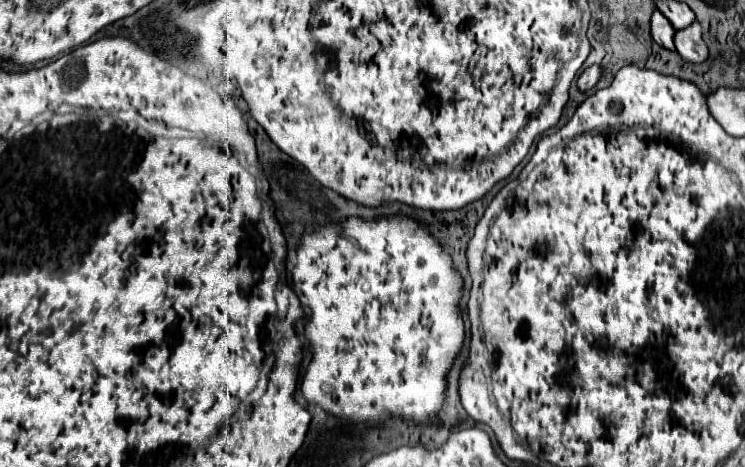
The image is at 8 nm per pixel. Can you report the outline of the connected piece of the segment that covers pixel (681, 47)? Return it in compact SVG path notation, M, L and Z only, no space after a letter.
M695 22L687 30L679 30L675 34L675 46L683 60L699 64L707 60L707 44L701 38L701 26Z

